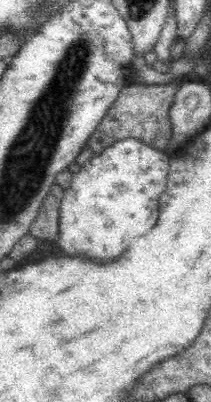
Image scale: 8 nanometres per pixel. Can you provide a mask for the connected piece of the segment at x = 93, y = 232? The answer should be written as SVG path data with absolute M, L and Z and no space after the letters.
M128 137L118 140L86 161L78 174L74 173L69 188L63 194L59 208L58 250L80 253L94 259L115 259L132 238L144 234L158 218L158 204L164 193L169 173L170 155L151 144Z

